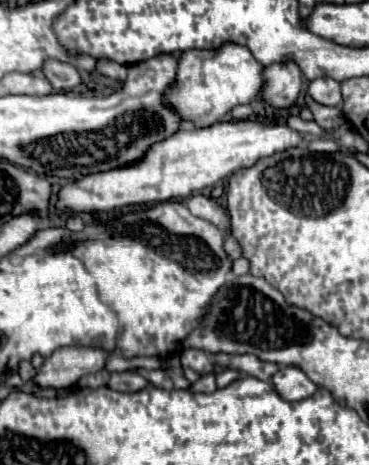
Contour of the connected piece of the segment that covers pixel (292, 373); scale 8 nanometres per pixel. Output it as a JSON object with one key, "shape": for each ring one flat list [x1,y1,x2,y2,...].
{"shape":[[286,366,286,368,280,368,274,376,272,376,272,382,274,382,274,388,278,390,278,394,282,398,286,398,288,402,294,402,294,400,302,400,302,398,308,398,316,392,316,384,298,368,294,366]]}

